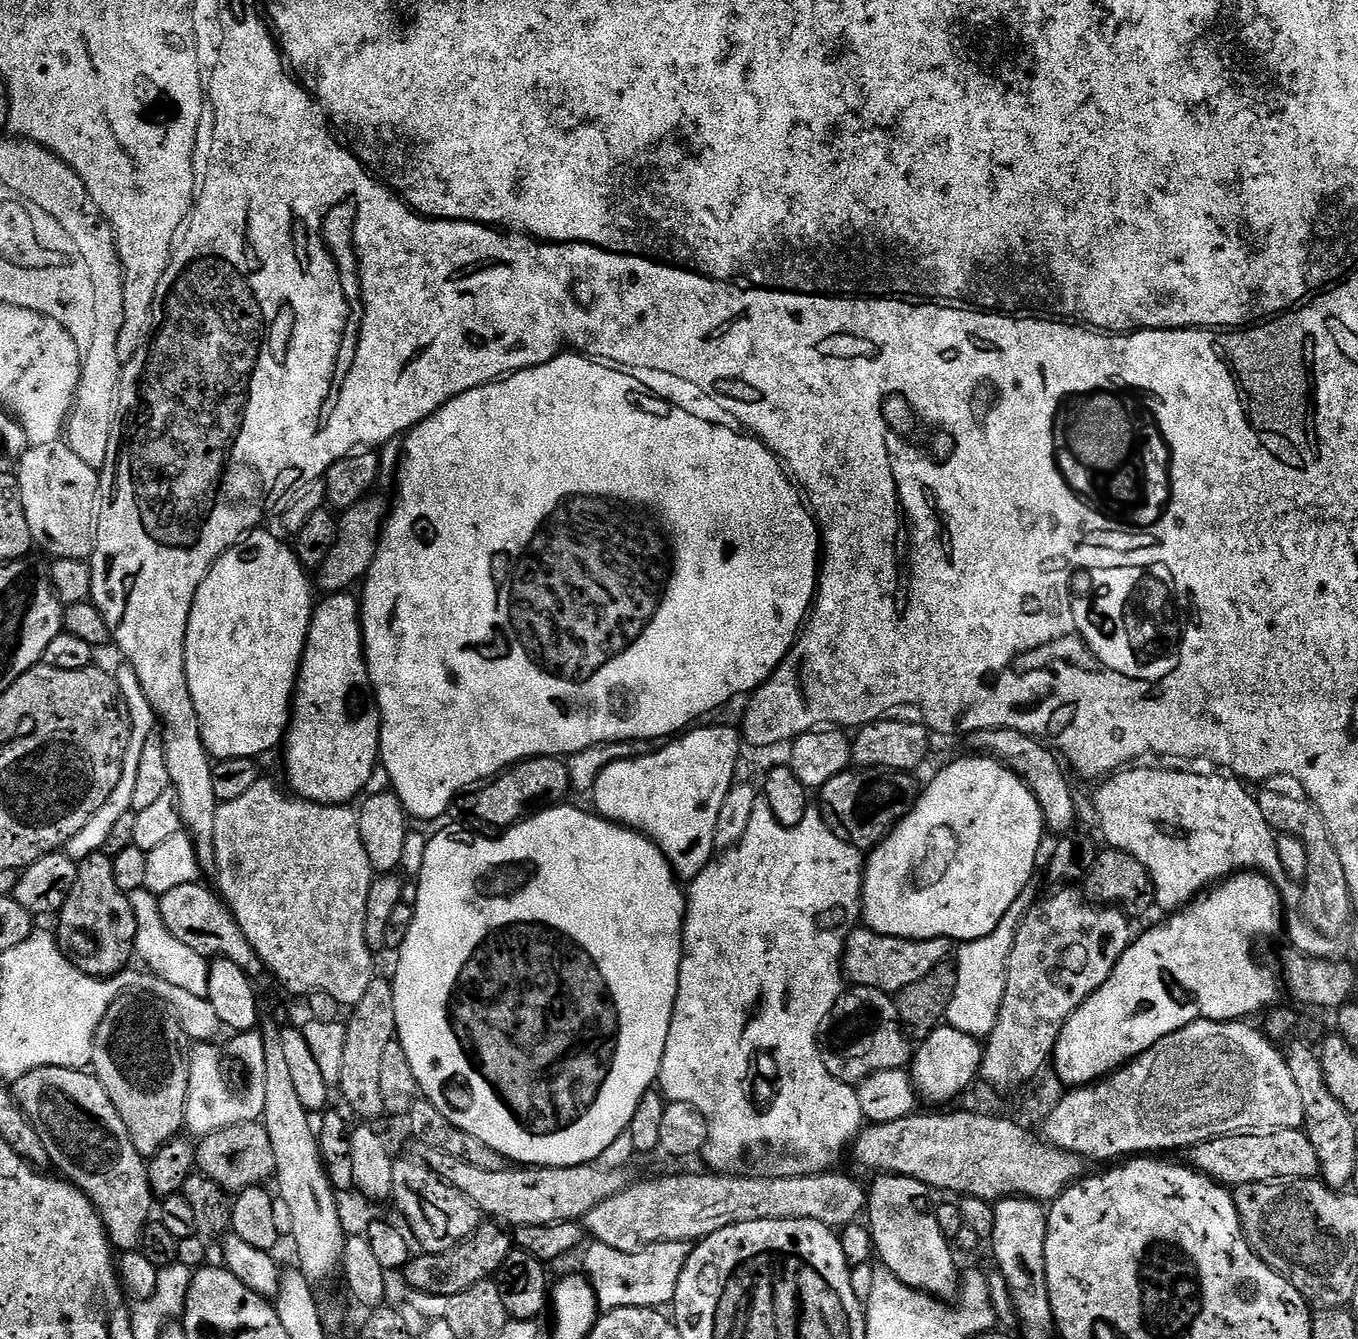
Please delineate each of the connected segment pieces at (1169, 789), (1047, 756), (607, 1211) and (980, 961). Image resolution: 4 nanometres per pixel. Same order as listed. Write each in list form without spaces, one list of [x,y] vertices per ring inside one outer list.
[[[1128,766],[1123,770],[1107,777],[1099,785],[1100,788],[1094,792],[1094,801],[1097,806],[1098,816],[1101,824],[1098,829],[1099,835],[1104,835],[1104,844],[1109,848],[1117,848],[1126,854],[1130,854],[1130,858],[1138,858],[1138,862],[1142,862],[1142,866],[1146,866],[1146,870],[1150,874],[1150,878],[1154,882],[1154,894],[1156,895],[1155,907],[1172,908],[1168,910],[1180,910],[1192,903],[1201,892],[1217,885],[1222,880],[1235,876],[1238,872],[1257,871],[1261,875],[1267,876],[1277,887],[1283,887],[1287,883],[1287,876],[1282,870],[1282,862],[1279,861],[1277,848],[1277,833],[1266,822],[1263,817],[1262,810],[1258,806],[1256,796],[1248,793],[1243,783],[1237,777],[1228,774],[1224,776],[1199,776],[1196,772],[1171,772],[1168,768],[1136,768],[1140,766]]]
[[[992,728],[988,732],[974,732],[967,737],[967,740],[969,746],[972,747],[969,749],[973,753],[991,754],[1001,762],[1008,756],[1022,757],[1024,761],[1017,773],[1027,784],[1029,790],[1038,798],[1045,825],[1051,831],[1053,828],[1056,834],[1068,834],[1077,827],[1078,823],[1072,798],[1073,787],[1068,786],[1068,780],[1064,777],[1063,770],[1060,769],[1061,761],[1057,759],[1049,747],[1046,747],[1035,737],[1027,736],[1018,730],[1010,730],[1009,728]]]
[[[829,1170],[826,1172],[812,1172],[809,1176],[786,1176],[775,1174],[776,1176],[732,1176],[736,1174],[708,1174],[712,1176],[660,1176],[657,1180],[640,1180],[629,1183],[614,1198],[606,1198],[606,1202],[598,1202],[594,1210],[590,1210],[584,1216],[582,1227],[589,1237],[597,1244],[605,1244],[619,1252],[640,1252],[643,1248],[650,1247],[651,1244],[661,1244],[662,1242],[699,1242],[710,1234],[718,1230],[726,1230],[726,1226],[734,1226],[738,1222],[762,1222],[763,1220],[813,1220],[822,1222],[827,1228],[839,1230],[847,1224],[855,1224],[865,1215],[868,1207],[868,1194],[865,1185],[860,1185],[852,1176],[843,1176],[840,1170]]]
[[[1035,876],[1026,884],[1025,889],[1018,894],[1013,905],[1006,910],[1005,917],[1002,918],[1001,922],[998,922],[998,926],[990,934],[984,938],[965,941],[957,947],[954,963],[958,974],[958,985],[955,986],[954,998],[951,999],[945,1016],[945,1021],[949,1027],[968,1034],[968,988],[972,988],[972,992],[980,992],[980,988],[984,988],[984,992],[996,992],[996,1000],[988,1000],[988,1008],[1001,1009],[1002,998],[1005,997],[1010,950],[1013,948],[1021,918],[1026,916],[1041,897],[1042,886],[1039,880],[1040,878]]]

